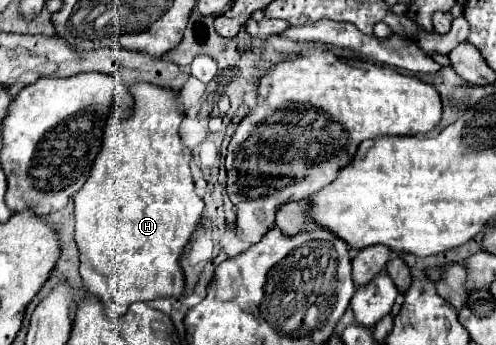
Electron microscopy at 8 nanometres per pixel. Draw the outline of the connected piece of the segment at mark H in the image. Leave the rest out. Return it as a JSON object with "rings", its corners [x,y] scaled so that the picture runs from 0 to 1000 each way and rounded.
{"rings":[[[272,241],[272,246],[264,246],[260,264],[272,281],[272,333],[260,339],[260,345],[244,345],[236,333],[220,345],[220,368],[212,380],[212,409],[208,409],[208,426],[204,426],[204,443],[192,461],[192,478],[183,490],[179,519],[171,525],[171,542],[151,565],[151,704],[155,704],[155,722],[159,722],[159,757],[163,757],[159,791],[163,791],[163,809],[171,820],[175,849],[204,872],[204,884],[212,890],[212,913],[220,913],[220,919],[252,913],[260,884],[276,878],[276,872],[300,878],[308,867],[329,867],[329,861],[361,867],[369,855],[369,843],[373,843],[373,797],[369,797],[361,751],[365,751],[369,722],[381,710],[385,681],[393,675],[397,652],[405,646],[405,623],[409,623],[409,583],[393,559],[389,507],[385,507],[385,484],[381,484],[389,449],[369,420],[369,409],[361,397],[361,357],[365,357],[369,333],[361,322],[361,304],[357,304],[357,287],[353,287],[349,264],[337,264],[337,258],[300,246],[300,241]]]}

